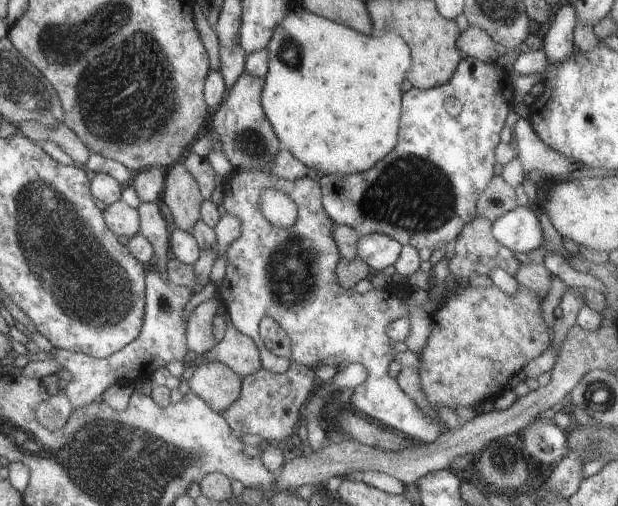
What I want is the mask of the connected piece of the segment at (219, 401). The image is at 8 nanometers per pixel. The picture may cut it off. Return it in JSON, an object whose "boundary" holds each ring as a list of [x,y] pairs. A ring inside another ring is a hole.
{"boundary":[[[216,362],[199,364],[187,384],[194,394],[219,413],[231,408],[242,391],[242,378],[225,364]]]}

